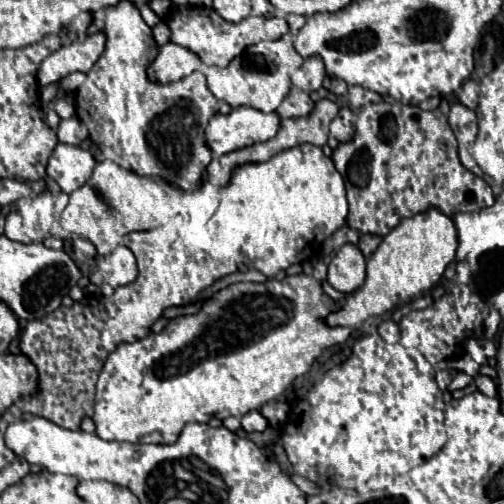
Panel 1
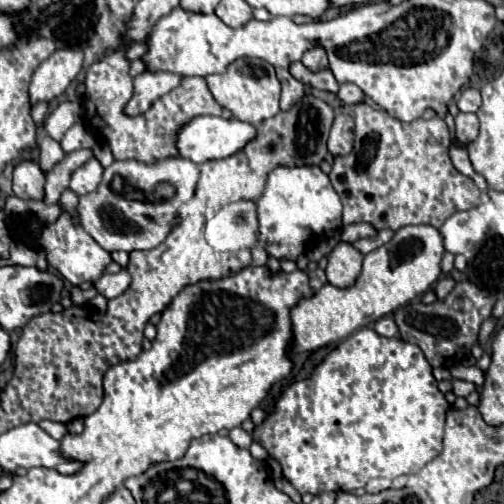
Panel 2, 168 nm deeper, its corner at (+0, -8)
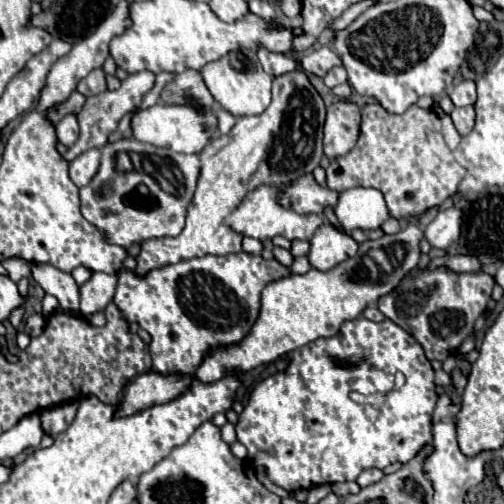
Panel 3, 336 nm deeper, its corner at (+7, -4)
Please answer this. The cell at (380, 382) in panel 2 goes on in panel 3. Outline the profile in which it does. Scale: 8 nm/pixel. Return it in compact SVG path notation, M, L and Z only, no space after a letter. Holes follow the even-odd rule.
M362 316L348 320L340 326L336 336L314 340L294 350L290 358L284 372L276 372L254 386L236 424L238 440L248 448L248 458L254 464L262 462L268 478L284 490L296 492L318 484L356 480L364 468L382 470L392 462L404 464L414 458L424 444L432 442L432 412L438 400L434 370L420 342L392 320L384 318L382 322L372 322ZM396 372L404 374L402 386L396 386ZM350 392L362 396L382 394L384 404L378 408L372 404L358 404L350 398Z

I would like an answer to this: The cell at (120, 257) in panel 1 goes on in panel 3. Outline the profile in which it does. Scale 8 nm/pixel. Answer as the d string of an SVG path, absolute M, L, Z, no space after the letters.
M94 272L92 278L80 286L80 310L88 318L94 312L104 312L112 302L118 278L114 274Z

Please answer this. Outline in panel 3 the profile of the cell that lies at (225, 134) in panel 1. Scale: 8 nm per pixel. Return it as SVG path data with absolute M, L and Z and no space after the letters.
M158 102L150 108L134 108L130 130L132 130L134 140L140 140L152 146L164 146L174 152L198 154L210 142L212 132L216 130L216 116L210 110L196 112L194 108L188 108L188 106L180 106L180 104L170 106L170 104Z

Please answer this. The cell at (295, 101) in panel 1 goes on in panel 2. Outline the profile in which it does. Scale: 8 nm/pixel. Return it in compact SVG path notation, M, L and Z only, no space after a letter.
M277 68L277 78L283 86L283 94L281 94L281 110L291 110L299 100L303 100L305 96L305 86L301 82L297 82L289 70L285 68Z

